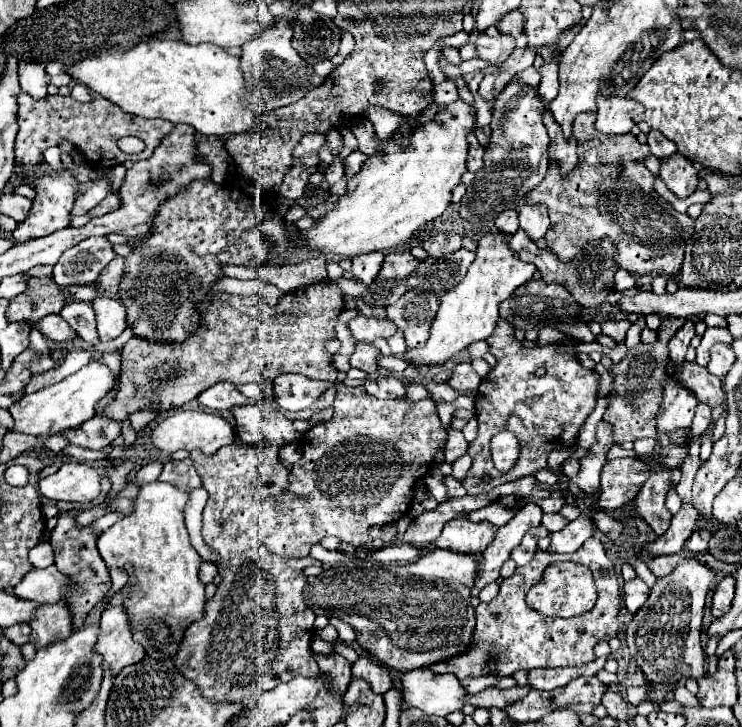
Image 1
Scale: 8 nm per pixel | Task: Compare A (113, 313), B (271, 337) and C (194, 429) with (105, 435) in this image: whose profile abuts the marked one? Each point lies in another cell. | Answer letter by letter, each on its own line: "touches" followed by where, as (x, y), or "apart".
A: apart
B: touches (109, 418)
C: apart

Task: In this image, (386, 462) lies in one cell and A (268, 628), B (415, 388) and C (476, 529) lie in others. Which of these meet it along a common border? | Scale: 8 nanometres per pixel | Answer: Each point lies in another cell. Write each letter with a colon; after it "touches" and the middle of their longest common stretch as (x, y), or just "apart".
A: touches (263, 542)
B: touches (415, 399)
C: apart

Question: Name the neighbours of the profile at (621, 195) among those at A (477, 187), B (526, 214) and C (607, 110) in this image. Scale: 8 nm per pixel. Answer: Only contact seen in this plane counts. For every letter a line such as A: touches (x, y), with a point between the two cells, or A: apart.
A: touches (542, 180)
B: touches (547, 212)
C: touches (604, 132)

